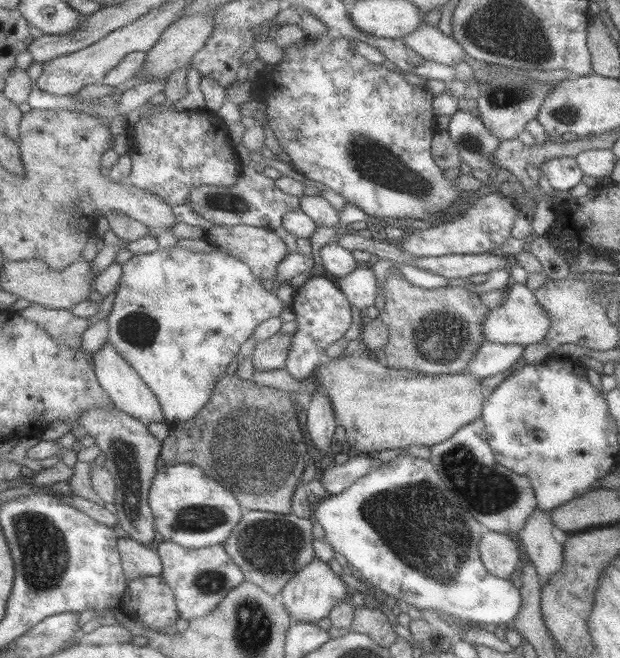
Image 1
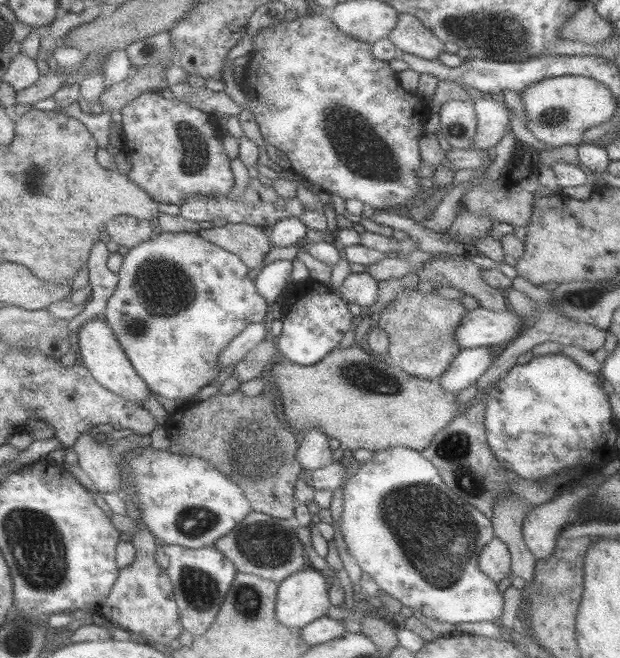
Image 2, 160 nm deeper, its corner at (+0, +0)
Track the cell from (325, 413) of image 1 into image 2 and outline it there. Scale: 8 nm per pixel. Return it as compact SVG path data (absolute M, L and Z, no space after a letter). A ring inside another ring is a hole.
M319 428L304 432L297 457L307 470L312 469L315 471L344 461L336 460L336 452L330 446L330 437Z

